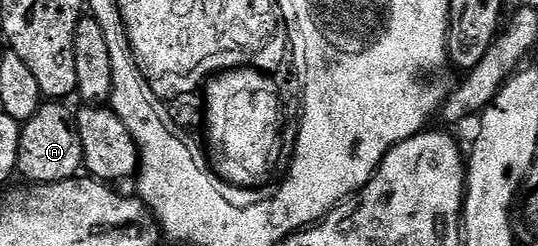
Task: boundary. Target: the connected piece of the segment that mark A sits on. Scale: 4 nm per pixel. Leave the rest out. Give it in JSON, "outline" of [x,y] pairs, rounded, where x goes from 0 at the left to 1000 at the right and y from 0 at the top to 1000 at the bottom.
{"outline":[[[108,402],[87,407],[71,439],[63,480],[41,508],[33,703],[48,715],[50,740],[95,752],[125,736],[128,720],[147,715],[154,699],[145,480],[139,447],[130,447],[123,427],[128,423]]]}

